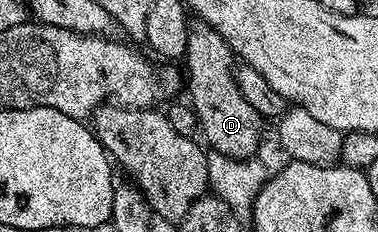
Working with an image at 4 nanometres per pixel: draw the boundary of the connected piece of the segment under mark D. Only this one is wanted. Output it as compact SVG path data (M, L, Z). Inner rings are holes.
M201 21L191 22L190 36L188 37L188 45L184 56L185 63L184 79L188 84L188 91L190 87L188 103L193 107L198 118L201 138L207 144L210 142L209 146L213 150L224 153L228 157L236 157L237 159L255 158L259 154L258 146L262 143L264 120L260 113L256 113L256 109L252 109L252 105L248 105L248 101L244 99L244 93L240 93L238 82L234 80L236 56L233 49L228 45L228 41L224 41L224 37L220 37L220 33L216 33L216 29L212 29L212 25Z

